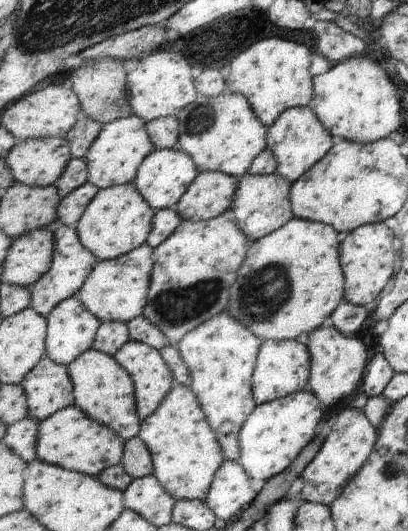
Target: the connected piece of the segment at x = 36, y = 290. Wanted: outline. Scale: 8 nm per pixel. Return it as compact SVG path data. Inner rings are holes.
M57 224L54 233L55 251L52 267L45 276L30 287L32 308L38 310L46 318L51 315L59 303L77 296L82 291L83 285L90 279L91 273L94 272L99 262L98 257L83 245L82 238L79 237L78 230L74 226L67 227Z

